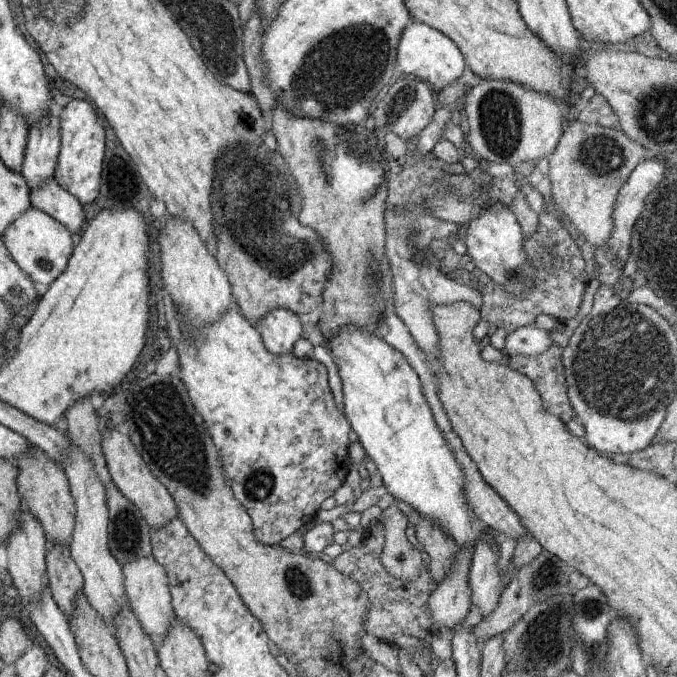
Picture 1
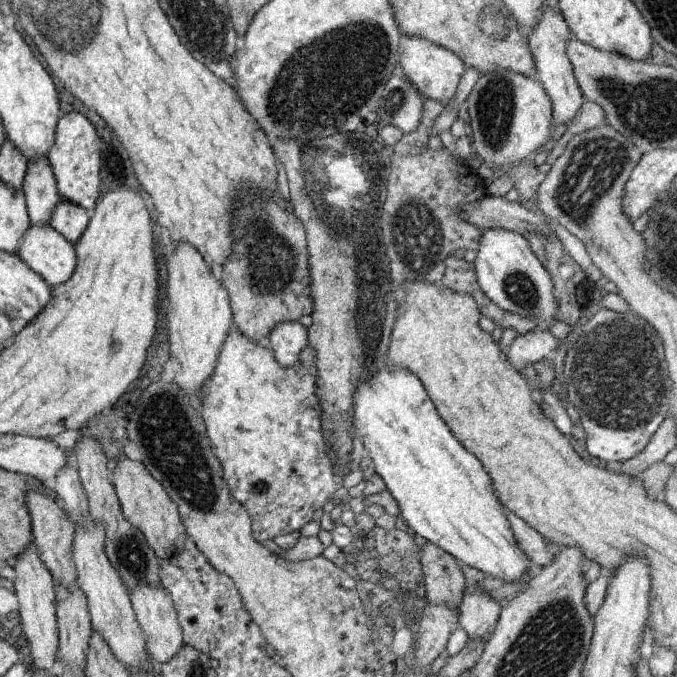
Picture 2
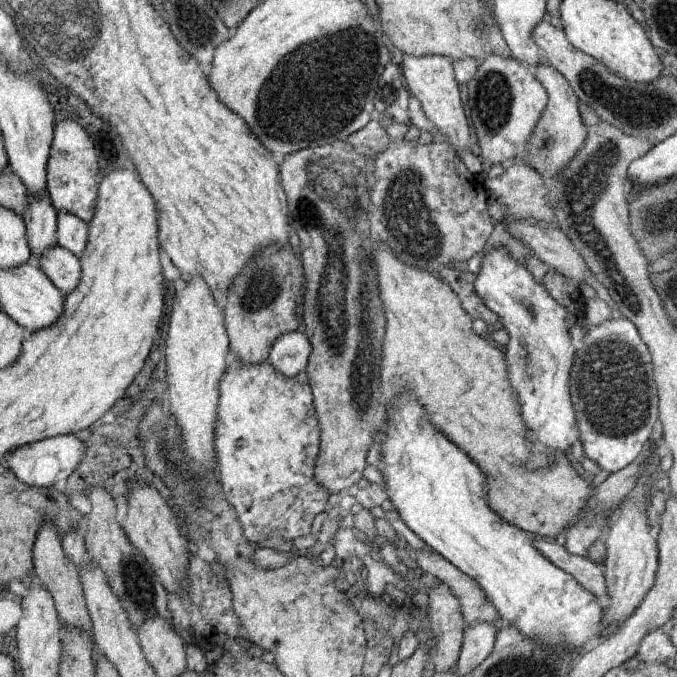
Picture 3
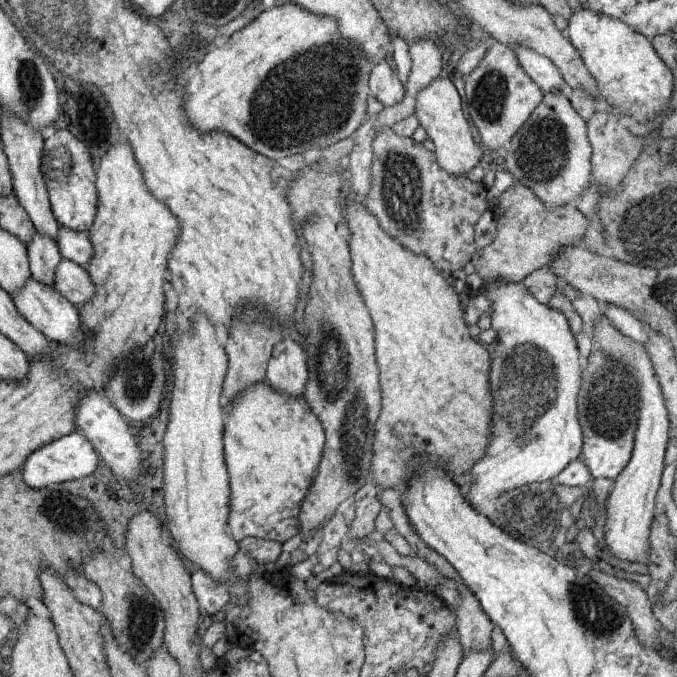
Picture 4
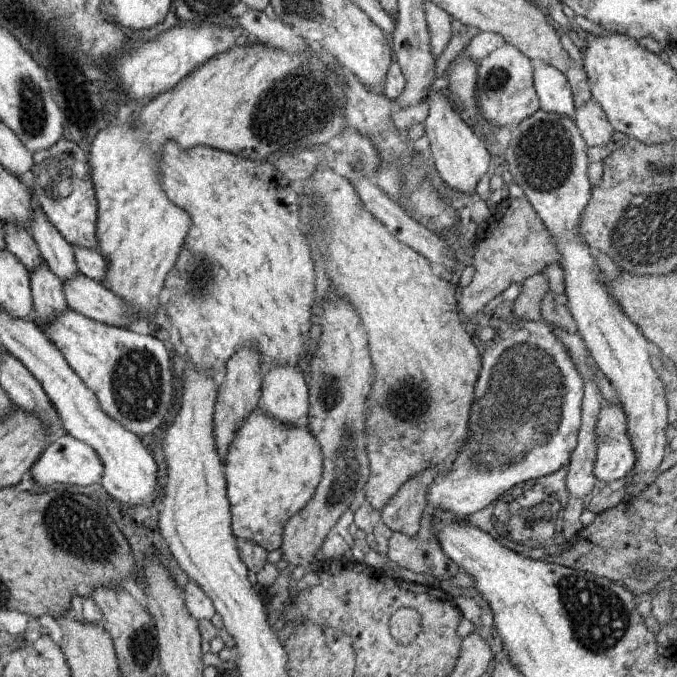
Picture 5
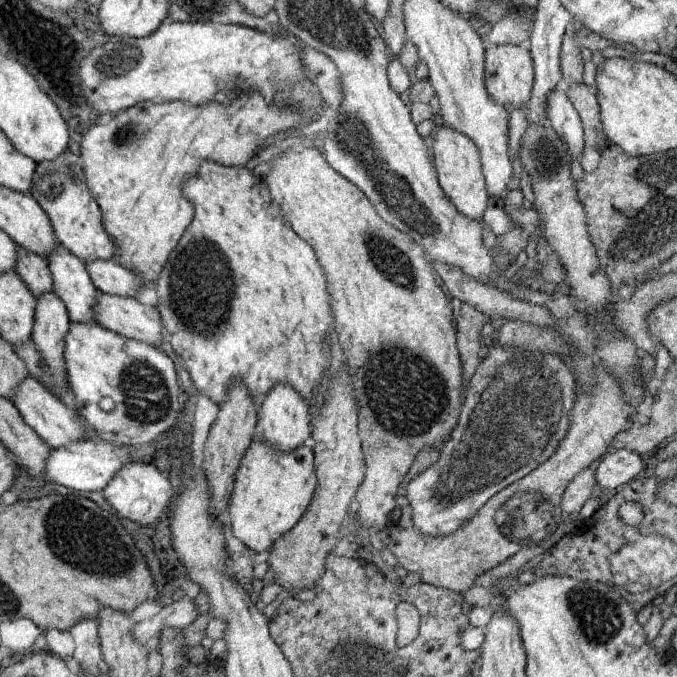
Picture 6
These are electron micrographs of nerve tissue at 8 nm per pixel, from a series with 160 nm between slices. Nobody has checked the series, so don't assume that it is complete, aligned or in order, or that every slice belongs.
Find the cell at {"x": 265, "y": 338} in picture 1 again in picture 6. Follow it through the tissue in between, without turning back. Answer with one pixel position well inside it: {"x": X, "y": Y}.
{"x": 284, "y": 418}

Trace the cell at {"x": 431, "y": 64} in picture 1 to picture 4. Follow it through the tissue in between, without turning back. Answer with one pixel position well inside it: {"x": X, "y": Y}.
{"x": 439, "y": 110}

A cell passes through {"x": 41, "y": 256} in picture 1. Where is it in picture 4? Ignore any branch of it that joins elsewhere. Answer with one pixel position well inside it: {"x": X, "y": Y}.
{"x": 75, "y": 283}

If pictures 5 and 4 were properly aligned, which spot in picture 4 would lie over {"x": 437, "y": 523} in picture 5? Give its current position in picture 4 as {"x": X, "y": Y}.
{"x": 437, "y": 523}

